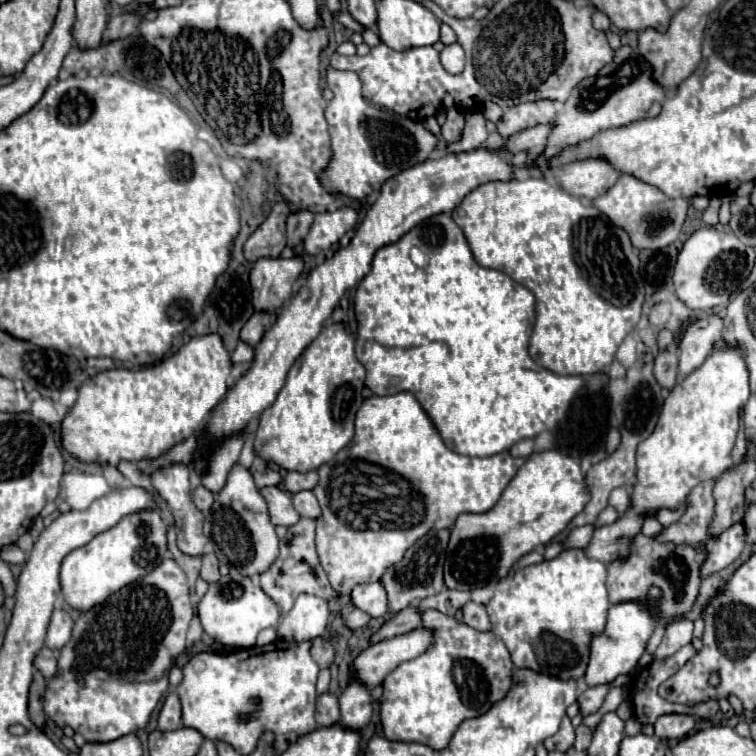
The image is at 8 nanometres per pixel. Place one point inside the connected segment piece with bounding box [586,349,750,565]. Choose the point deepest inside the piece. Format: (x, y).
(696, 438)

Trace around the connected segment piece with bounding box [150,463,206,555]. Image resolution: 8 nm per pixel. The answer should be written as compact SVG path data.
M172 463L168 467L160 467L150 475L152 487L162 495L162 499L168 503L174 521L180 529L178 533L178 547L180 551L184 551L186 555L202 555L204 553L204 545L206 545L206 537L202 533L202 523L204 523L204 515L202 511L196 509L196 505L192 503L192 491L190 491L190 471L186 465L182 463Z

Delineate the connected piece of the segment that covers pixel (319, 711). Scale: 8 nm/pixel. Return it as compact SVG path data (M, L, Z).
M322 693L316 699L316 723L318 727L330 727L340 721L340 709L338 709L338 697L330 693Z

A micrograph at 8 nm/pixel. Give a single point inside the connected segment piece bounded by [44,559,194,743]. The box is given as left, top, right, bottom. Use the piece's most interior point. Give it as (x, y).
(136, 634)

